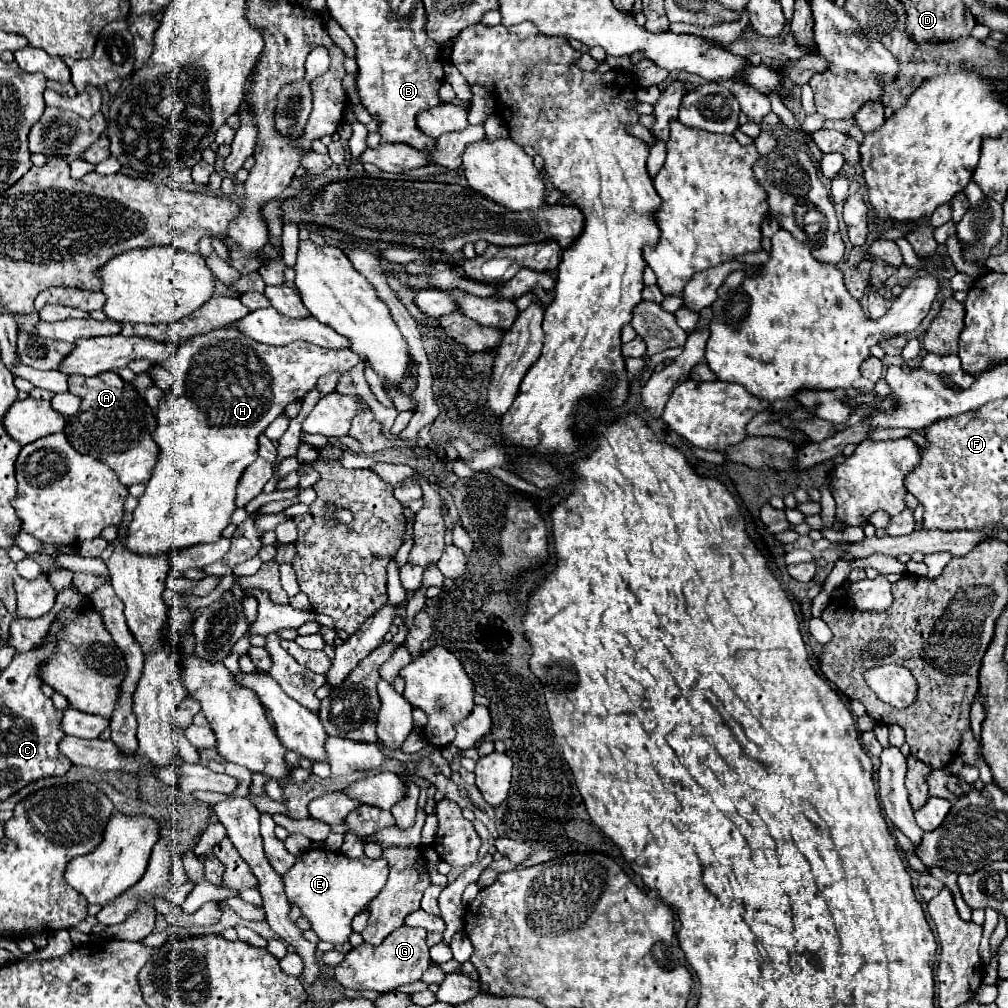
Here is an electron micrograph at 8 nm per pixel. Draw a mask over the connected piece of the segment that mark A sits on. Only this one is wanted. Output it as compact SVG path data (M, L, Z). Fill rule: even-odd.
M112 371L94 377L70 375L68 391L80 397L78 413L68 417L64 427L70 445L78 453L90 453L94 459L108 465L124 487L148 481L158 459L158 447L152 441L156 417L144 403L144 397Z

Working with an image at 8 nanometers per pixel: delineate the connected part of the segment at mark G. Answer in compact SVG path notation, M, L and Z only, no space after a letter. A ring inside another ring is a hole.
M398 927L392 931L380 945L362 943L354 947L344 963L334 969L336 981L352 991L378 991L386 993L400 985L420 981L422 973L428 969L428 945L426 945L426 931L412 929L412 927Z

